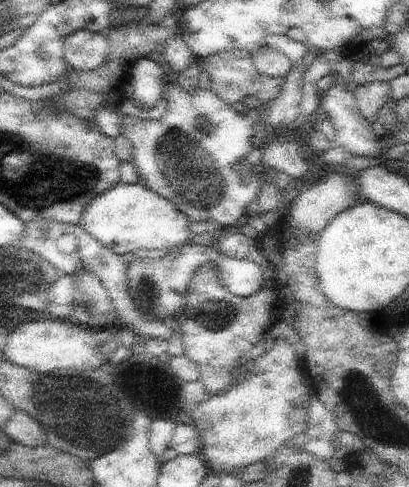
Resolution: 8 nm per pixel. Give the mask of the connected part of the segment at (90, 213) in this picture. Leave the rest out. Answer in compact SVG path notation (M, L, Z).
M116 183L112 189L96 197L82 213L82 229L96 239L104 249L114 255L128 257L134 249L146 251L176 251L186 245L194 245L194 233L190 231L190 219L184 217L168 199L146 189L142 183L124 185Z

